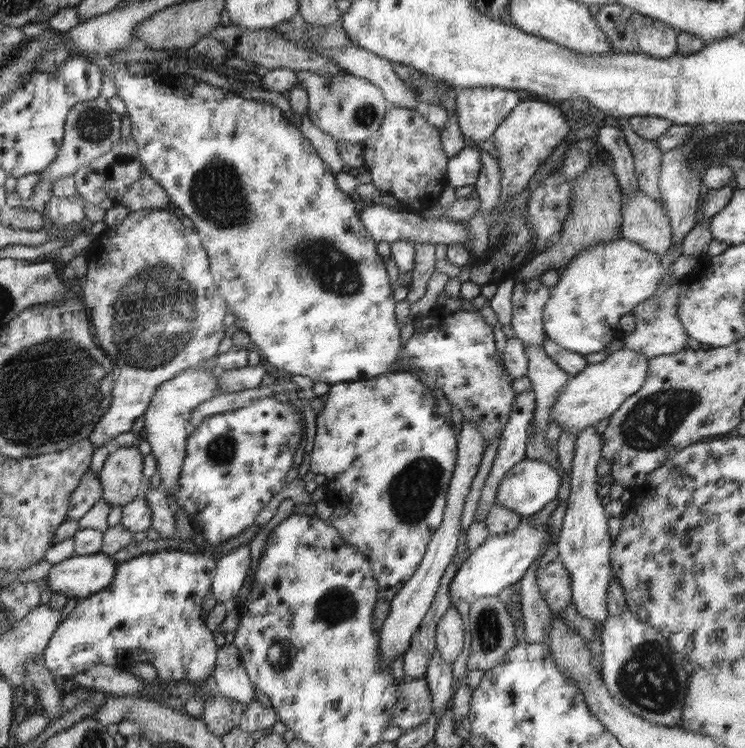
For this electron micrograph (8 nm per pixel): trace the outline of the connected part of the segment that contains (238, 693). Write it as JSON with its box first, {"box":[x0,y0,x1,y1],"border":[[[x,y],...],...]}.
{"box":[211,642,256,704],"border":[[[225,642],[219,648],[218,663],[215,672],[211,675],[216,680],[218,694],[240,704],[252,704],[256,701],[254,696],[255,686],[247,676],[241,662],[238,649]]]}

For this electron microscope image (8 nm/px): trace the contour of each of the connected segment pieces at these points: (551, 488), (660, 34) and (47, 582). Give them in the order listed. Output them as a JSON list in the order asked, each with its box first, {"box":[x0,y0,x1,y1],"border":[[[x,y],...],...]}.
[{"box":[496,457,562,517],"border":[[[525,457],[502,478],[496,494],[496,503],[508,508],[522,517],[531,517],[540,512],[548,502],[552,502],[558,496],[558,490],[562,477],[556,468],[550,464]]]},{"box":[595,4,679,59],"border":[[[621,4],[601,6],[600,12],[595,16],[596,24],[606,32],[607,40],[616,53],[641,53],[656,59],[668,59],[679,53],[679,29],[672,28],[672,25],[666,24],[664,21],[654,20],[652,17],[634,12],[631,8]]]},{"box":[40,553,119,599],"border":[[[104,553],[89,556],[73,556],[59,564],[40,580],[42,590],[49,588],[52,594],[84,599],[111,586],[119,568],[113,557]]]}]

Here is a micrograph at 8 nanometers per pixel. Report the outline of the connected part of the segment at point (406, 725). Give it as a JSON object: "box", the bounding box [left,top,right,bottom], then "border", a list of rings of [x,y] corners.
{"box":[392,678,434,732],"border":[[[425,678],[404,680],[399,690],[396,710],[392,711],[392,724],[400,726],[405,732],[426,723],[431,718],[434,707],[427,680]]]}

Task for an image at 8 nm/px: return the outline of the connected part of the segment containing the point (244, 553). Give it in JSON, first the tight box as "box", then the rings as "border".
{"box":[211,544,250,605],"border":[[[243,544],[217,560],[218,567],[212,574],[211,586],[211,592],[217,603],[229,605],[236,598],[244,586],[250,562],[249,544]]]}

